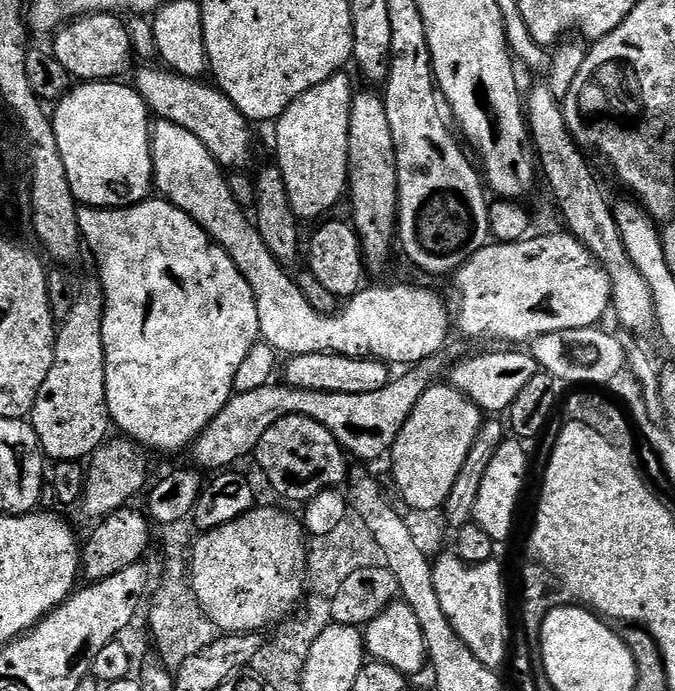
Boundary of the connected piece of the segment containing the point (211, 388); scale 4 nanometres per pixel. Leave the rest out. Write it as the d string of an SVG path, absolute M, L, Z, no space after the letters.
M149 198L140 204L132 204L128 208L80 208L78 214L80 235L92 247L96 255L96 264L100 267L98 279L104 288L104 321L102 322L102 346L106 358L106 402L111 423L121 428L125 437L131 438L145 449L156 452L180 452L196 443L196 439L204 433L208 423L226 406L226 402L234 395L234 374L238 374L238 366L246 362L246 354L261 339L258 322L258 306L254 299L254 290L250 290L250 282L246 282L238 266L232 261L230 254L216 241L209 238L202 226L194 222L178 206L174 206L167 198Z

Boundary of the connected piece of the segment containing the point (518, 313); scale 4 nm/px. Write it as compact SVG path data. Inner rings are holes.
M559 230L560 232L552 232L549 236L529 235L522 240L516 240L512 244L503 242L490 242L482 250L478 250L478 254L474 254L467 260L456 273L456 292L460 295L460 316L458 312L458 332L464 336L473 336L474 339L480 340L513 340L513 345L520 346L525 342L537 340L542 334L554 334L558 330L570 330L571 328L590 328L601 323L600 319L604 315L609 315L610 305L612 303L612 282L608 277L603 265L600 264L598 258L594 256L586 248L584 243L574 235L567 231Z

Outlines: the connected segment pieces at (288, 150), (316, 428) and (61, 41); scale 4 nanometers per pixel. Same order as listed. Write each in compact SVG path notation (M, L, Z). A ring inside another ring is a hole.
M337 74L306 90L306 94L298 97L274 124L275 163L286 182L290 206L296 217L304 222L327 217L331 213L328 211L346 196L354 87L351 78L344 75Z
M284 416L266 434L262 434L262 442L256 447L254 460L260 463L260 468L264 471L264 476L268 479L268 484L280 496L285 496L288 500L300 500L307 502L313 500L318 494L322 494L328 488L339 489L340 483L347 481L350 476L350 464L346 459L346 453L340 447L340 443L318 422L314 422L305 416Z
M98 12L73 20L59 29L51 40L51 54L62 64L63 69L80 82L115 81L123 77L120 75L134 61L128 25L119 15L111 12Z

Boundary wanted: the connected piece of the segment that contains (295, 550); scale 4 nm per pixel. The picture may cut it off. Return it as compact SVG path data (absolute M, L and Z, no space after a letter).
M257 506L234 522L207 529L201 536L204 537L196 545L191 545L190 585L210 622L224 634L256 634L261 631L259 628L279 625L299 602L304 592L304 579L308 576L308 548L304 545L303 523L280 508Z

